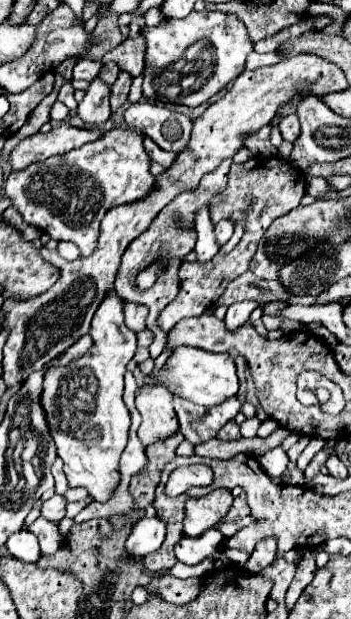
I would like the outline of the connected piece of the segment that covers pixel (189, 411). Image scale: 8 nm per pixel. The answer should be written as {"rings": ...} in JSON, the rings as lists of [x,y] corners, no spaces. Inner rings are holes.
{"rings":[[[174,395],[174,410],[180,422],[178,432],[192,444],[202,444],[206,440],[212,440],[218,436],[218,430],[236,418],[236,414],[240,412],[242,404],[238,402],[238,398],[230,398],[228,402],[224,402],[224,406],[216,406],[216,408],[202,408],[192,404],[190,400],[177,398]]]}

